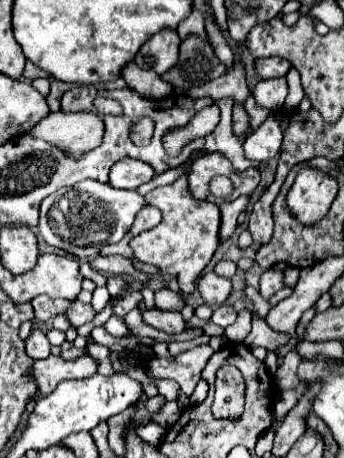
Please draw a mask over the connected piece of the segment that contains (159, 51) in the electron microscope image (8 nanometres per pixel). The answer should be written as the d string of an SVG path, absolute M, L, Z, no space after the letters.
M164 29L162 33L156 33L142 45L138 55L134 57L134 63L140 69L152 69L158 75L164 75L178 63L180 53L180 37L176 31Z

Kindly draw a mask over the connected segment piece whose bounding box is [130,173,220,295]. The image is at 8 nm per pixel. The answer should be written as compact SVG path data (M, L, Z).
M188 173L180 175L172 185L156 187L148 195L144 195L150 205L156 205L162 211L162 221L136 235L130 241L134 257L142 263L150 263L160 269L162 275L176 275L180 283L180 291L190 295L196 287L196 281L202 269L210 263L216 247L218 247L218 227L220 227L220 211L216 203L194 199L188 189Z

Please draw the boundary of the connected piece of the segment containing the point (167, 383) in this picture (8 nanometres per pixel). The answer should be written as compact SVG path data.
M148 376L150 381L157 387L159 394L165 397L168 401L177 401L180 387L171 379L157 379Z

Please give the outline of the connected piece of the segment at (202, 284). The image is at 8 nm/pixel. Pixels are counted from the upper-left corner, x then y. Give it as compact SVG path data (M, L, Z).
M204 273L198 281L198 289L200 289L200 295L206 305L220 307L230 295L232 283L230 283L230 279L220 277L216 273Z

